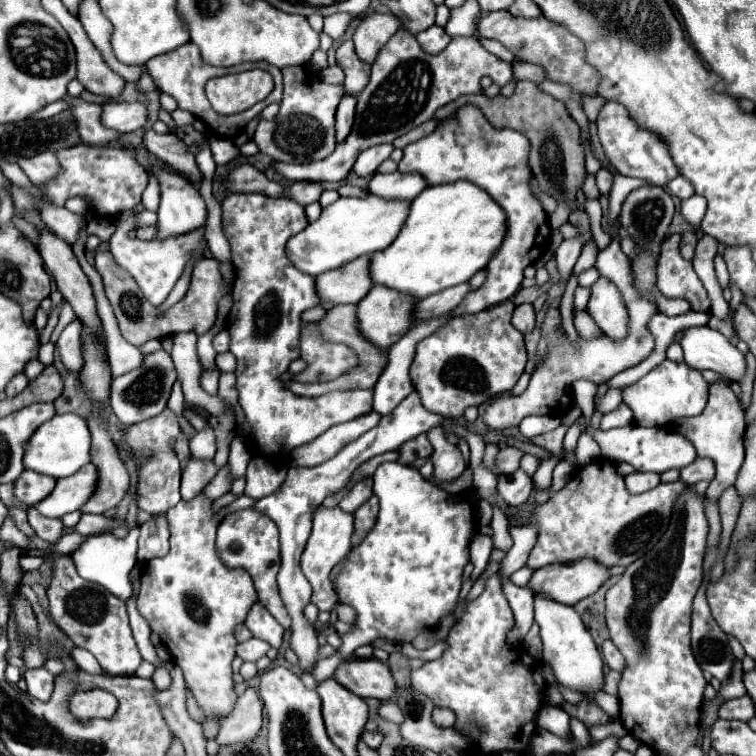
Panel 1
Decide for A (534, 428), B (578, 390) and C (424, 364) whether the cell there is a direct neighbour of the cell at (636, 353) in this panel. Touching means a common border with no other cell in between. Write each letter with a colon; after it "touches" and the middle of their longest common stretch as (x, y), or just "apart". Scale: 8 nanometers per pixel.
A: touches (538, 414)
B: touches (579, 379)
C: touches (497, 396)

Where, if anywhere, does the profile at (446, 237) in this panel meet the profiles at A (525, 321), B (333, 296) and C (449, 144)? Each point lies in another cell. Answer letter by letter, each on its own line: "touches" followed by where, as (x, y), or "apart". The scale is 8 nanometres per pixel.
A: apart
B: touches (367, 270)
C: touches (492, 200)

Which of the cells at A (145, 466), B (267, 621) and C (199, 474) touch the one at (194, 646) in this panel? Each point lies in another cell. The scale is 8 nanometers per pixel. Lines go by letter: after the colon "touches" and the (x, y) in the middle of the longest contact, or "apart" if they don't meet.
A: touches (172, 507)
B: touches (247, 611)
C: touches (191, 498)

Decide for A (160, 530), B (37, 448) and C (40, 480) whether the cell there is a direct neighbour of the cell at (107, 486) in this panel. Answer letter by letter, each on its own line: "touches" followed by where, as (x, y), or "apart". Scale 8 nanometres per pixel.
A: apart
B: touches (90, 441)
C: apart

